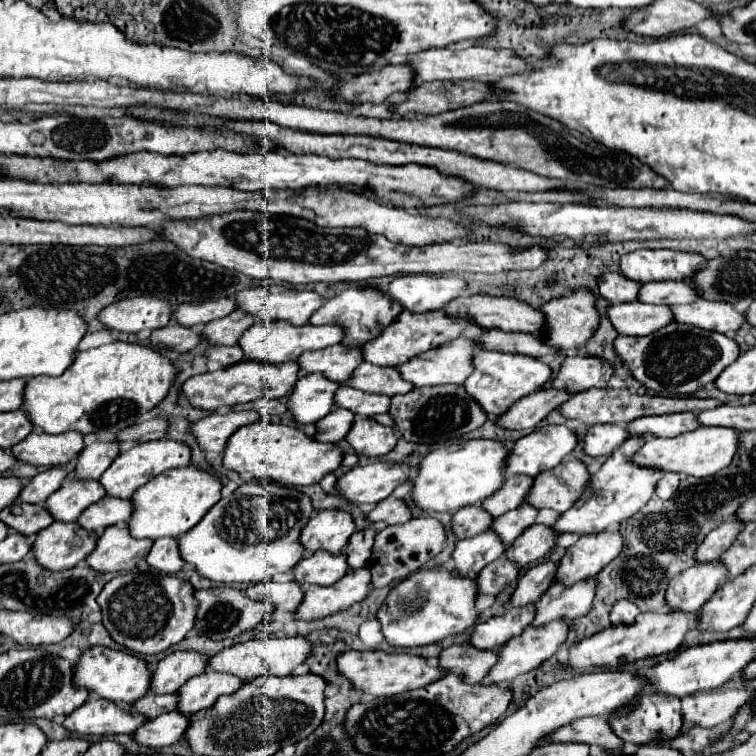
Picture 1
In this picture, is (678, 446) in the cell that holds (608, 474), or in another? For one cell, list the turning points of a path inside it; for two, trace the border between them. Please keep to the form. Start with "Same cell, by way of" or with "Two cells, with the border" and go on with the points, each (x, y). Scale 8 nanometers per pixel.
Two cells, with the border (646, 438), (643, 446), (638, 448), (638, 451), (634, 452), (633, 456), (630, 456), (629, 461), (634, 463), (634, 466), (664, 472)

